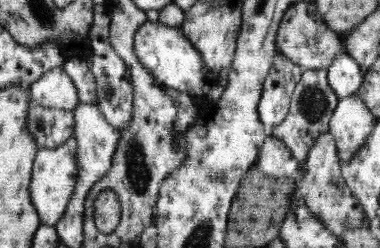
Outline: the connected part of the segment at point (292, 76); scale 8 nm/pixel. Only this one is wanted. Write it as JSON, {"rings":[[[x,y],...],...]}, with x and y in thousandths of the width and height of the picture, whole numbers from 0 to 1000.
{"rings":[[[739,202],[726,206],[713,278],[695,319],[679,415],[682,472],[703,524],[745,496],[795,290]]]}

